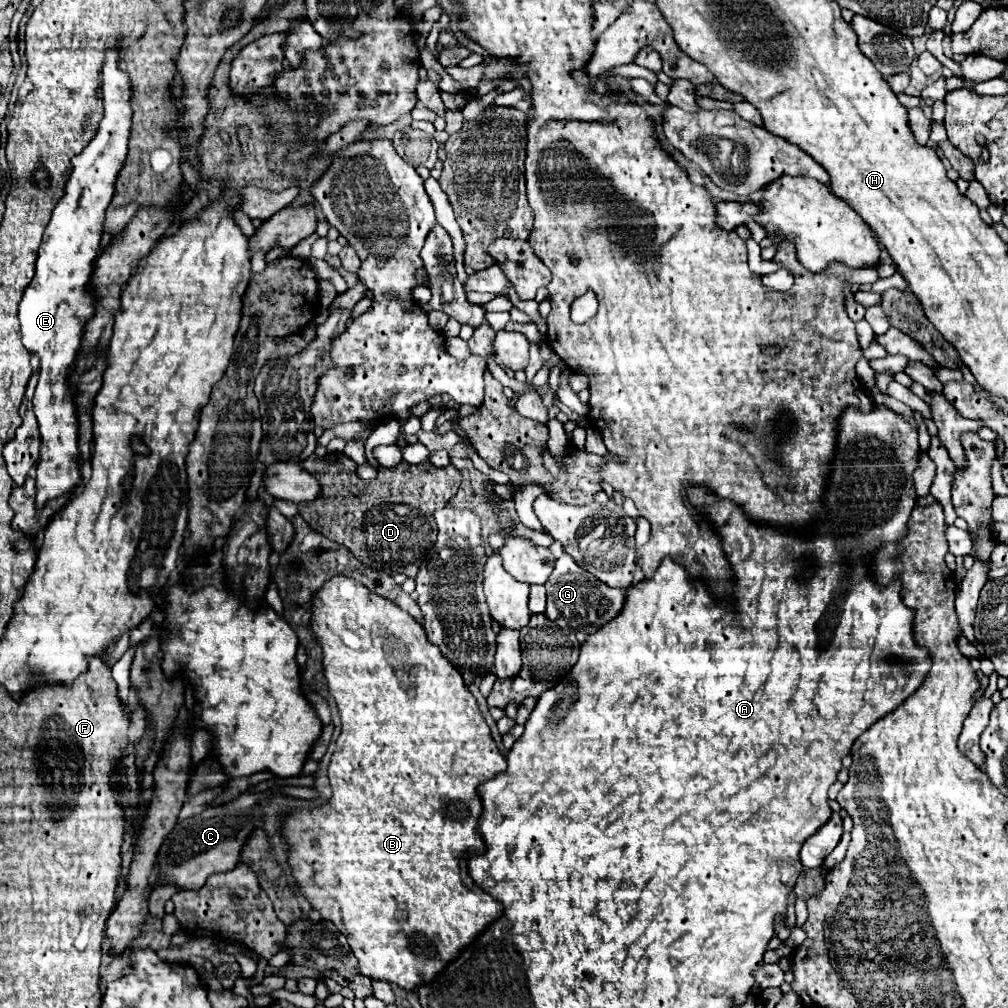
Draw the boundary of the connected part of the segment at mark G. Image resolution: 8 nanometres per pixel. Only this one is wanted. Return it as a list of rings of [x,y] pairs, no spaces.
[[[563,554],[555,562],[555,570],[549,576],[549,580],[545,582],[545,588],[547,588],[545,616],[549,620],[573,620],[573,618],[581,616],[585,622],[589,622],[589,634],[597,632],[603,624],[613,620],[625,602],[623,590],[609,588],[607,584],[601,584],[601,580],[597,580],[595,576],[589,576],[589,572],[579,568],[569,554]]]

